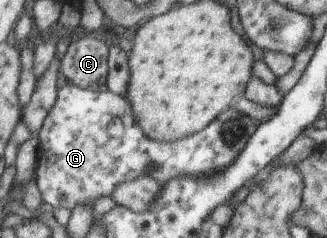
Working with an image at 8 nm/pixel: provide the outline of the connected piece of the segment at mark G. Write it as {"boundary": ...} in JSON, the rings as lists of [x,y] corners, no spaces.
{"boundary":[[[67,81],[66,85],[61,88],[58,102],[42,130],[41,138],[44,149],[36,181],[42,192],[43,200],[52,204],[53,207],[76,210],[78,206],[84,204],[94,210],[93,204],[98,198],[102,196],[113,198],[116,188],[120,184],[138,180],[143,176],[153,176],[158,183],[165,185],[180,176],[186,176],[186,178],[188,176],[210,176],[214,172],[226,170],[246,150],[258,127],[255,118],[234,110],[232,106],[212,122],[206,130],[188,138],[172,140],[172,142],[152,140],[140,126],[130,99],[124,98],[120,94],[114,94],[110,90],[99,92],[76,86],[76,84]]]}

